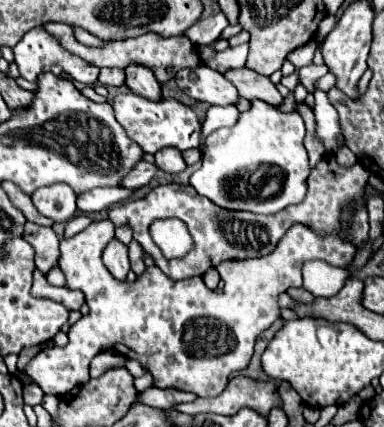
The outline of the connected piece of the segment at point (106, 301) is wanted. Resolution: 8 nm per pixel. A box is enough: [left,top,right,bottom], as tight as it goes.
[24,221,356,397]

